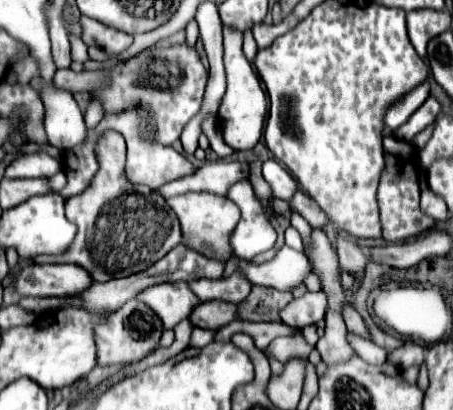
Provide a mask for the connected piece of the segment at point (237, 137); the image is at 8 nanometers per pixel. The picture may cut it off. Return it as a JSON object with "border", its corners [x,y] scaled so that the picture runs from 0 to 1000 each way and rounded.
{"border":[[[490,63],[490,83],[494,83],[494,161],[499,161],[503,215],[499,215],[499,229],[490,234],[490,254],[481,268],[486,317],[494,332],[494,346],[508,361],[556,366],[570,351],[583,317],[583,288],[592,273],[587,229],[578,220],[570,180],[561,176],[556,156],[543,146],[534,127],[534,78],[512,63]]]}

